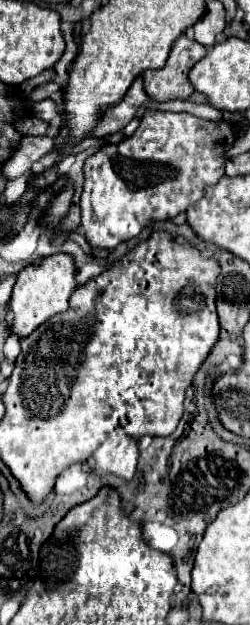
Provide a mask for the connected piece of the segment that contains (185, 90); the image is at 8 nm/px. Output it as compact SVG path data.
M186 35L174 43L170 57L164 69L158 71L144 71L144 91L152 101L166 103L166 101L186 101L192 97L194 87L188 81L188 73L198 59L204 57L204 47Z

